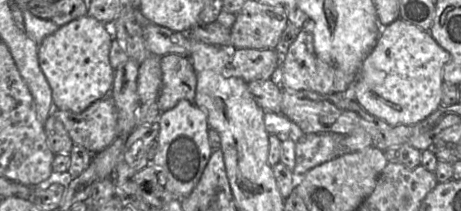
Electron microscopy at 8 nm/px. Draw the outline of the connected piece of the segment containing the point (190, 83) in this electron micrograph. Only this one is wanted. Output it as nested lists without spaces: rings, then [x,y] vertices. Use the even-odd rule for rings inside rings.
[[[180,54],[161,57],[162,85],[157,99],[161,112],[174,108],[182,99],[194,102],[197,76],[191,60]]]

